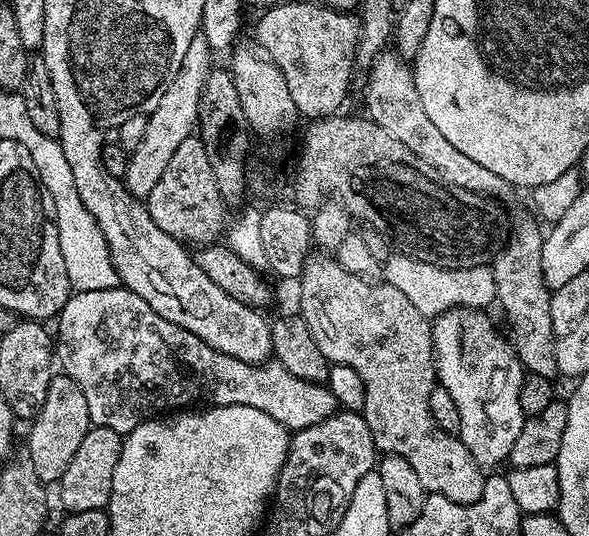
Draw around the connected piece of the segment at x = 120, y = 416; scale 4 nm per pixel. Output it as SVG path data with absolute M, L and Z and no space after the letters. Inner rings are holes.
M117 286L106 290L88 290L87 292L75 291L68 298L68 302L64 302L64 306L58 311L56 323L58 323L58 332L56 328L57 367L68 378L72 378L72 382L76 382L76 386L80 386L80 391L83 392L85 400L88 401L91 425L95 428L107 428L125 434L136 430L136 426L140 426L146 420L155 419L159 415L158 408L166 408L162 410L182 410L193 405L190 403L198 399L207 400L205 403L210 406L252 406L256 410L264 410L264 414L272 414L272 418L276 418L276 422L283 424L291 433L304 430L308 426L316 426L316 422L324 422L324 418L328 418L334 412L339 411L332 390L327 388L325 384L304 382L300 378L296 378L296 374L288 374L288 370L284 370L284 366L277 362L264 364L240 362L240 358L234 358L212 346L208 346L200 338L196 338L196 334L176 326L176 322L168 322L168 318L160 318L160 314L156 314L156 310L152 310L152 306L148 306L148 302L144 302L144 298L140 298L134 292L129 292L125 286Z

